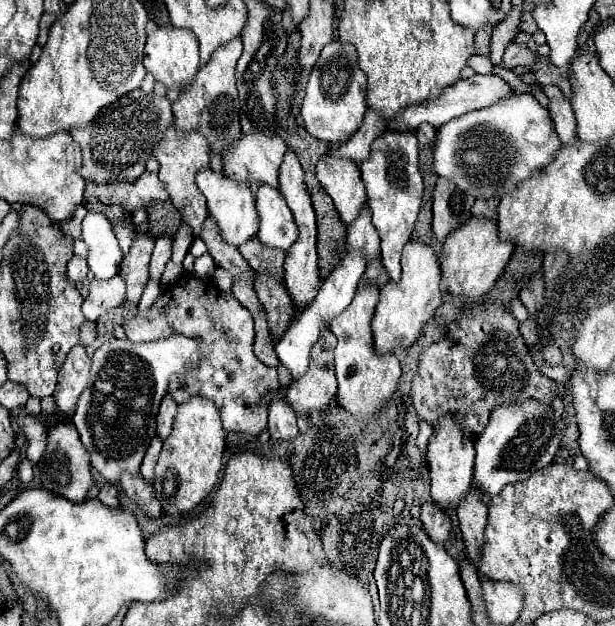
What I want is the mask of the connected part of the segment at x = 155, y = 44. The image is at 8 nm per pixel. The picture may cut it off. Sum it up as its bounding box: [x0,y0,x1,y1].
[143,25,199,89]

